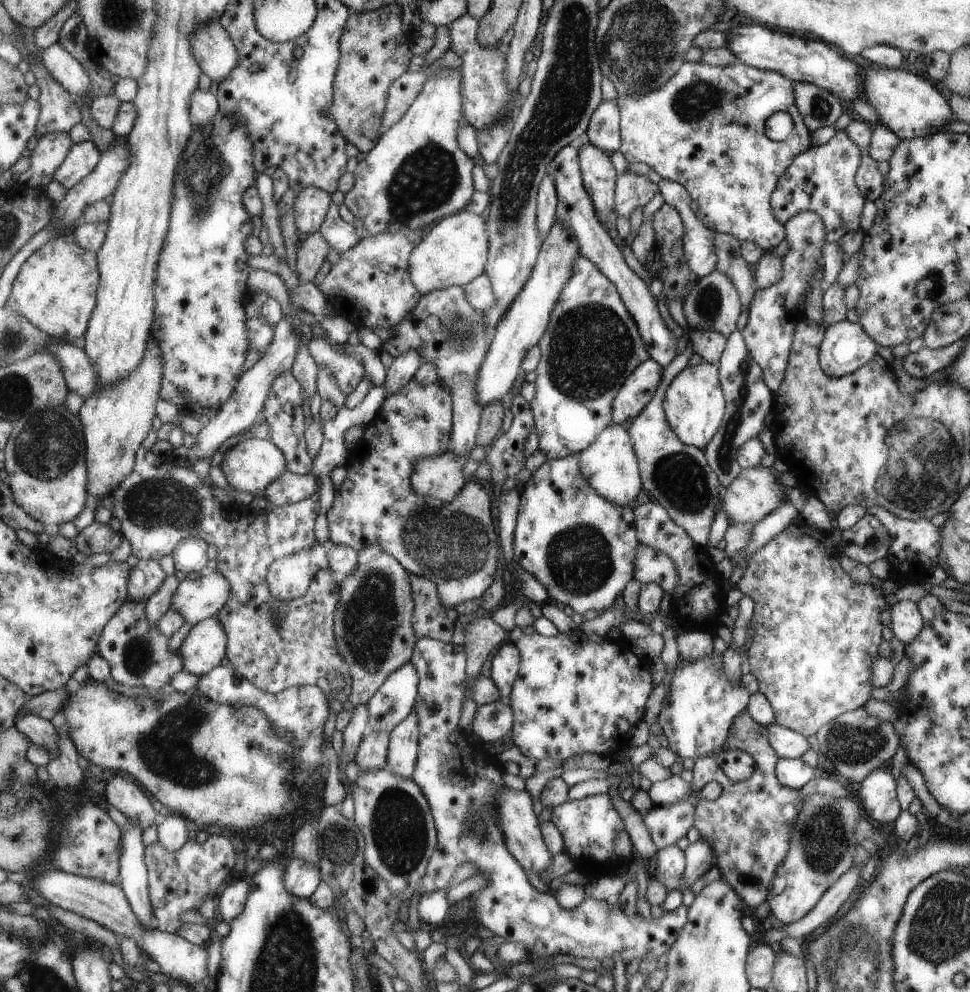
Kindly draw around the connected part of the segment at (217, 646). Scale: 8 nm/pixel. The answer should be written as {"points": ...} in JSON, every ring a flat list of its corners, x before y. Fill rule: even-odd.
{"points":[[215,614,191,626,177,651,182,658,183,670,201,676,219,665,219,662,226,656,226,648,226,630]]}

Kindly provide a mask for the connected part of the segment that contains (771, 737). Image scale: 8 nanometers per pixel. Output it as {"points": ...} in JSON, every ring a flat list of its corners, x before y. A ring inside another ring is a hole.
{"points":[[773,722,766,726,768,730,768,743,772,745,778,758,799,759,809,750,809,744,802,734,789,730]]}

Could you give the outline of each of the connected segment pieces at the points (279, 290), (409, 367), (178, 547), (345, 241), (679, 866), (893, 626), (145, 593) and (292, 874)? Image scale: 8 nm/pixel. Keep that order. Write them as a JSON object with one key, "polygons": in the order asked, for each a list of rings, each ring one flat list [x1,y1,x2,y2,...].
{"polygons":[[[253,269,249,272,247,286,253,290,265,292,265,294,276,300,281,307,283,316,291,315,295,310,290,306,288,292,283,281,278,275,264,271,263,269]],[[407,351,392,360,391,365,384,374,382,384,386,390,386,398,395,394,409,382,421,362,420,356,415,351]],[[187,537,177,542,170,551,175,572,187,577,201,572,208,561,205,555,207,546,204,540,195,537]],[[329,205,328,212,325,215,324,222,321,223,319,232,324,239,335,248,338,253,352,249,361,238,355,233,351,223,343,221,337,214,338,206]],[[669,845,657,851,657,880,663,883,667,890,679,890,682,894,682,904,687,908,692,903,694,895,680,882,685,863,684,850,679,849,677,845]],[[909,599,895,602,888,609,889,629,893,637,903,646,908,645,919,634,924,623,916,602]],[[139,559,128,576,127,598,145,602,164,581,166,574,155,559]],[[295,857,287,859,283,885,289,894,306,899,320,882,320,870,317,867]]]}

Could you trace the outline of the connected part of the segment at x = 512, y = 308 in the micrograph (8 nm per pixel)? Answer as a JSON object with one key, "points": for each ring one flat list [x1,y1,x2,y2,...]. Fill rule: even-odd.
{"points":[[560,220,554,221,542,240,536,264,531,269,529,278,523,283,521,290,505,310,503,319,493,330,492,342,478,371,474,387,480,408,489,401,505,401,509,396,511,384,520,370,524,356,533,346,537,346,547,330,565,283,572,276,572,267,577,255,578,240,573,236,573,232]]}

